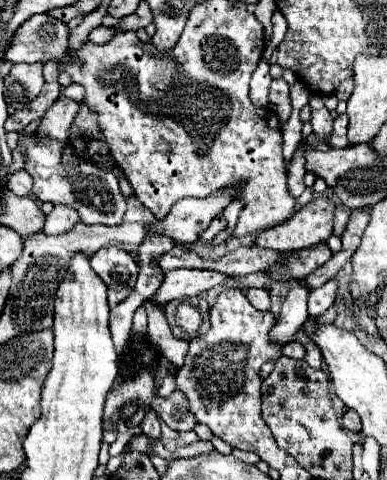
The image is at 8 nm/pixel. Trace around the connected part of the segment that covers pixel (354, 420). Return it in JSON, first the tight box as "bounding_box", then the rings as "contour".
{"bounding_box":[344,410,362,432],"contour":[[[348,410],[348,412],[344,414],[344,426],[350,428],[352,432],[360,432],[360,430],[362,430],[362,420],[360,420],[360,416],[358,416],[356,412]]]}

